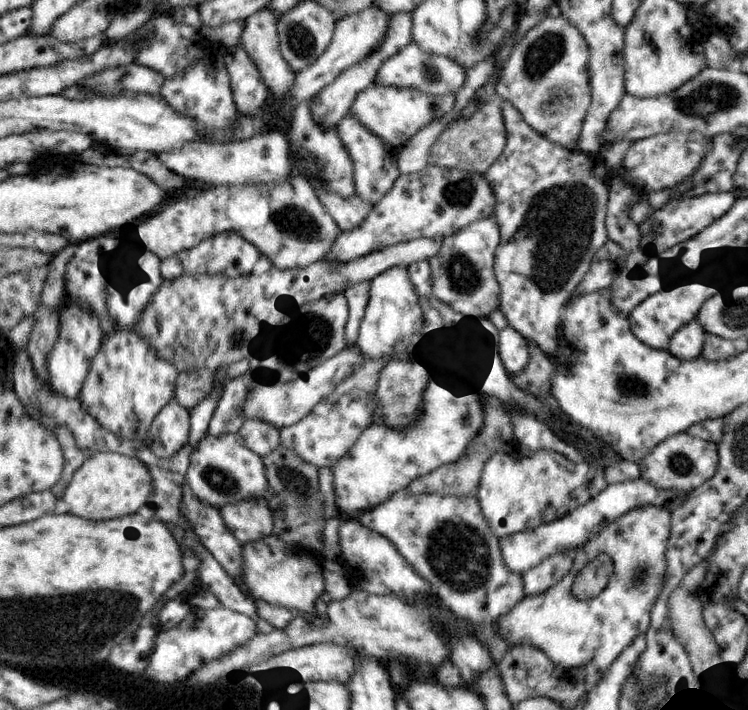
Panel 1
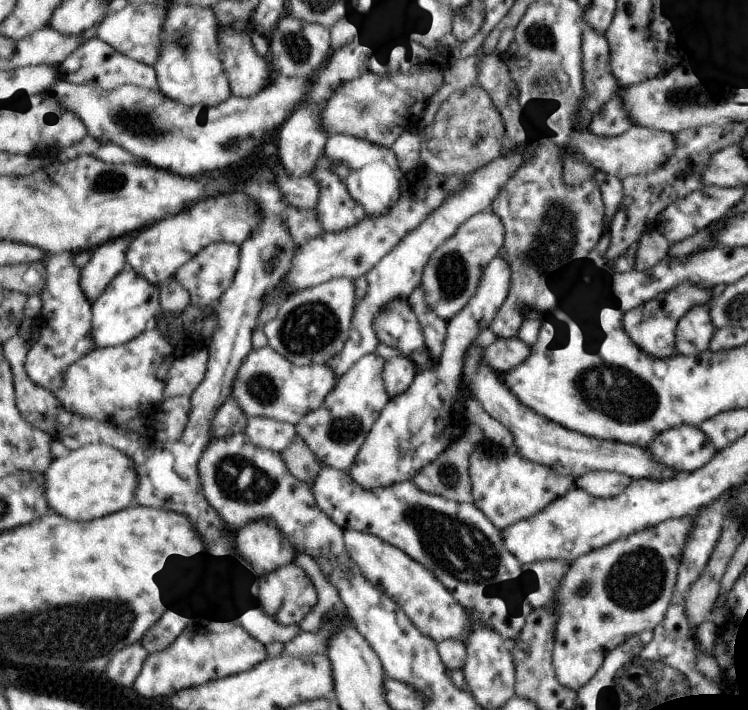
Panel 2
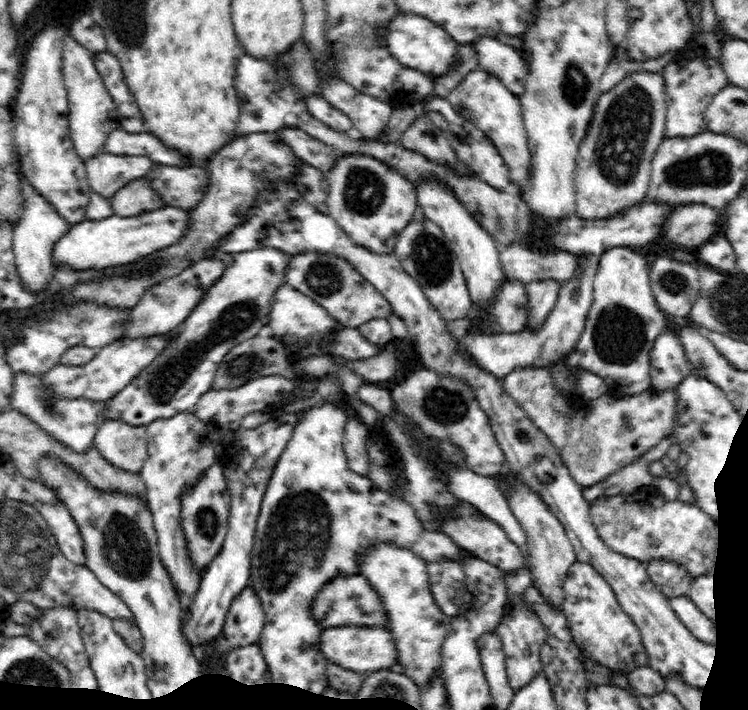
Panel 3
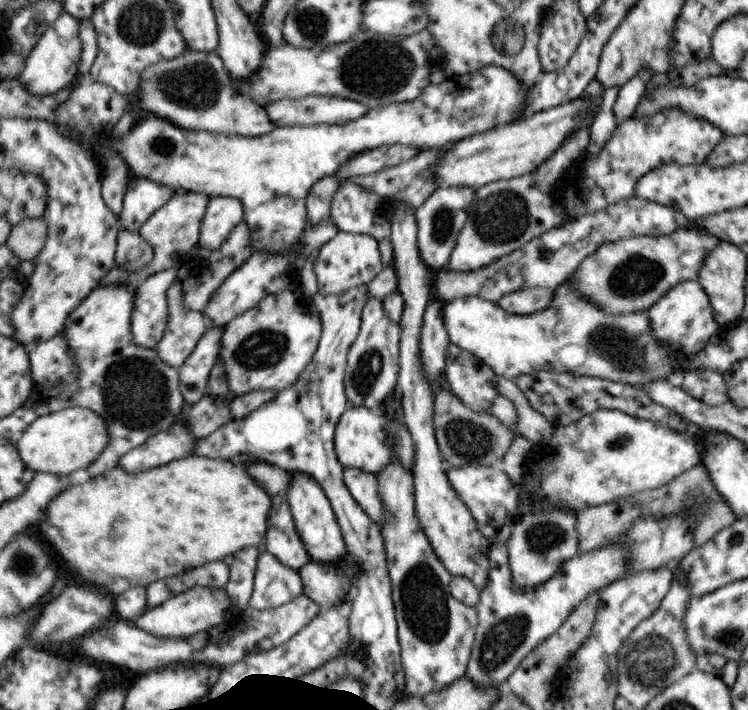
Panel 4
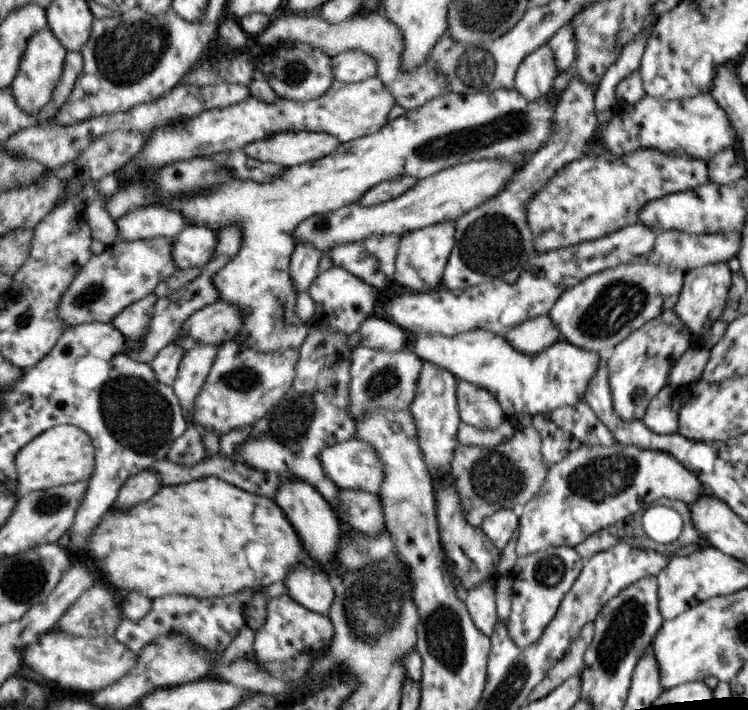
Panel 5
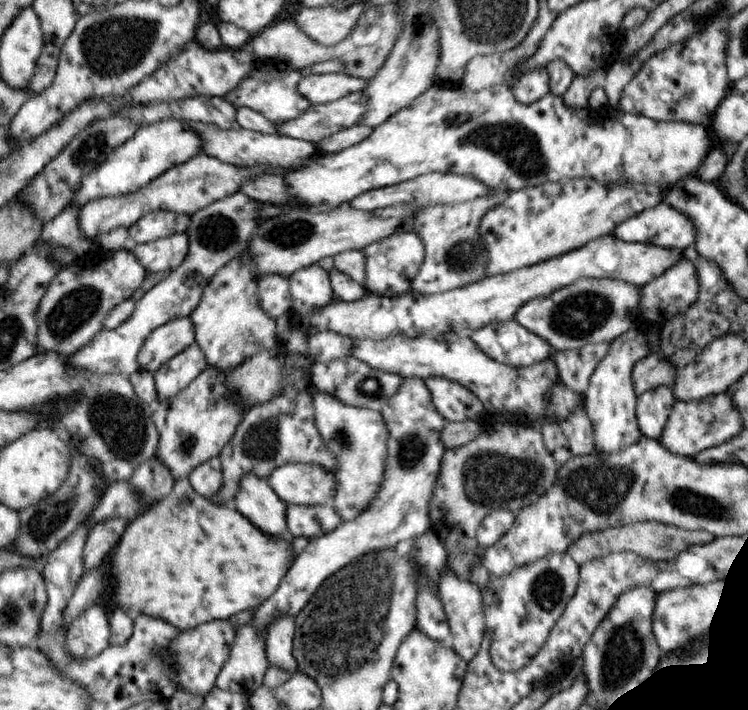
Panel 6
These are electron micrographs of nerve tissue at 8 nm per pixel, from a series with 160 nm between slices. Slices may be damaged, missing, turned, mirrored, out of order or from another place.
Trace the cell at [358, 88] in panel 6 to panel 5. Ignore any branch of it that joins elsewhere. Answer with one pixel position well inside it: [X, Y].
[351, 67]

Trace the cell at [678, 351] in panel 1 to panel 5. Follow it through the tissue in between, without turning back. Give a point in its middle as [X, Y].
[704, 293]

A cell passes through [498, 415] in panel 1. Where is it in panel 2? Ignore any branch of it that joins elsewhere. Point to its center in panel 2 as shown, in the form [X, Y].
[449, 476]

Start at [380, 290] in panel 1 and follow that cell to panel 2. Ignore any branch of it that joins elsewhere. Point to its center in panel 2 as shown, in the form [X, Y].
[398, 327]

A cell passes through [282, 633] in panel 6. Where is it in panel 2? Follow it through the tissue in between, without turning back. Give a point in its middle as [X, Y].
[263, 544]

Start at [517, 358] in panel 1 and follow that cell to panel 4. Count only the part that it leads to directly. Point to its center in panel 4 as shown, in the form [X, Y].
[529, 301]

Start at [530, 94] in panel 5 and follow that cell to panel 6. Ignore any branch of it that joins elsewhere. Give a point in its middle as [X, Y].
[532, 86]

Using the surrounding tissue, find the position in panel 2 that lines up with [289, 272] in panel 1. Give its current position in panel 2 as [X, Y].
[289, 271]

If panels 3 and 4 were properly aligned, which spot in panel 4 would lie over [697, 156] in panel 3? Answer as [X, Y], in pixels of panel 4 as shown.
[184, 9]

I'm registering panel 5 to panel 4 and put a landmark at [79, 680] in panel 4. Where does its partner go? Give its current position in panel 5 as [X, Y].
[75, 697]

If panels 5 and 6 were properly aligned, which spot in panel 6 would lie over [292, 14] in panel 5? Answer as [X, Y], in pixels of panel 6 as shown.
[275, 31]

